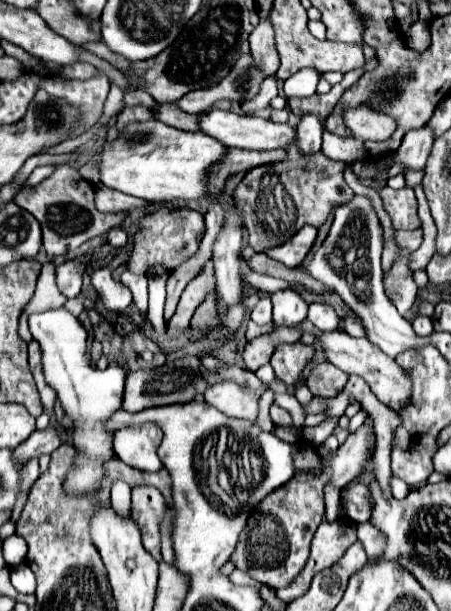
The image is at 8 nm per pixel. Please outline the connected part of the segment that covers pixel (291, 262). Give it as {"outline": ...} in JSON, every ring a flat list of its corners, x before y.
{"outline":[[305,226,295,236,291,236,287,242,265,250,265,254,269,258,273,258,273,260,283,262,289,268,297,268,303,262,303,258,309,252,309,248,313,246,315,236,317,236,317,230,313,226]]}

